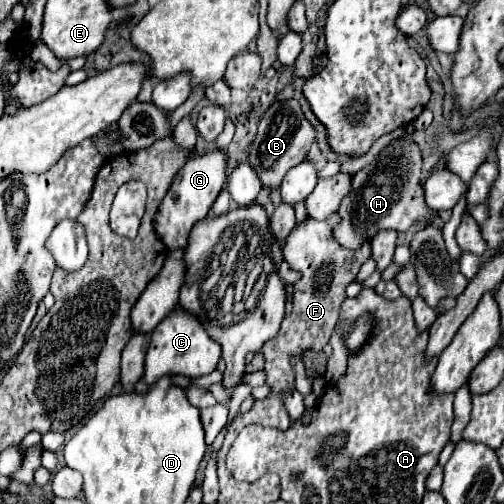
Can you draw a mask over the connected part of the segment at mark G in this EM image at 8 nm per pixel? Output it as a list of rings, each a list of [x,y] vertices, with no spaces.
[[[212,150],[202,156],[194,156],[178,170],[174,182],[170,184],[170,190],[166,192],[154,216],[154,230],[168,250],[178,250],[186,246],[190,230],[194,228],[194,224],[198,224],[208,216],[224,182],[226,182],[226,154],[222,150]]]

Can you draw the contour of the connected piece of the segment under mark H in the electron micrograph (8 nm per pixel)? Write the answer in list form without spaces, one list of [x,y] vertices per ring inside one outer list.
[[[396,138],[382,154],[352,176],[352,190],[346,194],[338,208],[338,224],[334,226],[334,240],[342,248],[362,248],[380,230],[392,228],[396,232],[408,230],[416,218],[430,214],[422,200],[422,154],[414,138]]]

